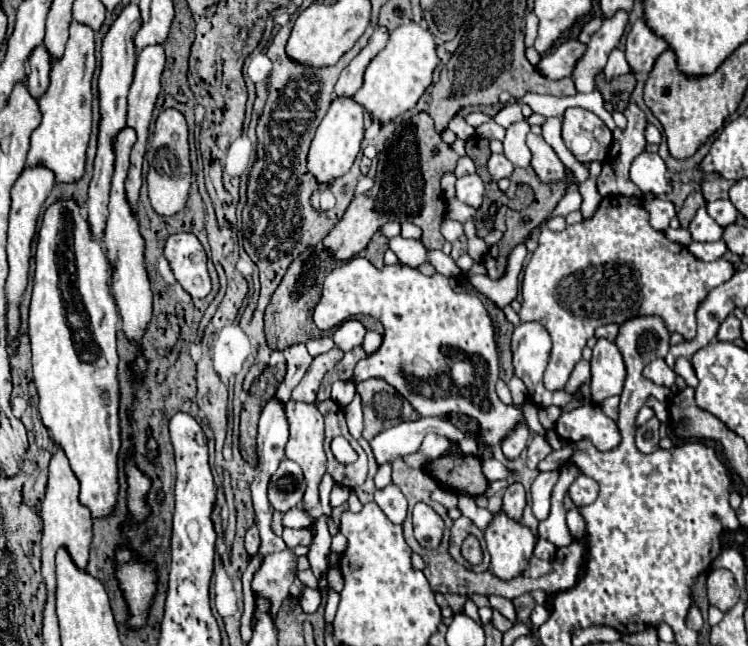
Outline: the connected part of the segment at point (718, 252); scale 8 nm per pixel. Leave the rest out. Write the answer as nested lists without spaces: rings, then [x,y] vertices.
[[[718,240],[718,242],[692,242],[686,246],[698,260],[704,260],[704,262],[714,262],[718,258],[724,256],[724,252],[728,250],[724,240]]]

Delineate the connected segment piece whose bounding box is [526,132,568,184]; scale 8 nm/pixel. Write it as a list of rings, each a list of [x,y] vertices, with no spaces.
[[[530,132],[526,144],[532,152],[532,168],[534,168],[536,176],[540,178],[540,182],[548,182],[548,184],[564,182],[568,172],[566,172],[564,164],[560,162],[560,158],[556,156],[556,152],[544,142],[544,138]]]

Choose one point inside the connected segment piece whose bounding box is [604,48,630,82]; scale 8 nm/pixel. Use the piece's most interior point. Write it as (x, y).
(617, 64)

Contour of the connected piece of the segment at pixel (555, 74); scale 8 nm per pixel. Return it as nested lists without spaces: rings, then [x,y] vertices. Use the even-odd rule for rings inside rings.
[[[568,40],[560,44],[552,54],[542,56],[538,64],[538,72],[546,78],[566,78],[570,76],[576,60],[584,54],[586,46],[578,40]]]

